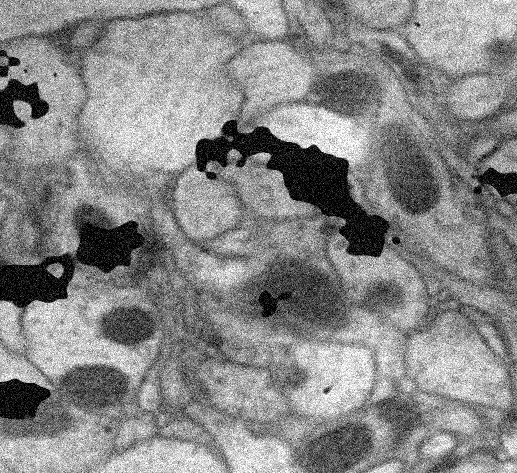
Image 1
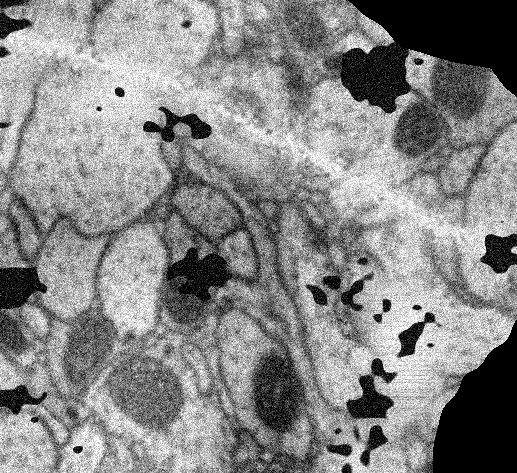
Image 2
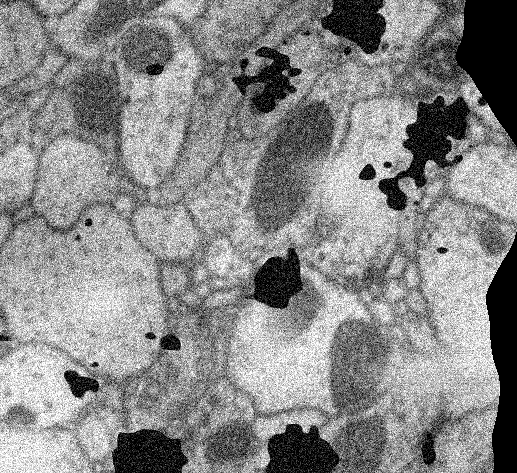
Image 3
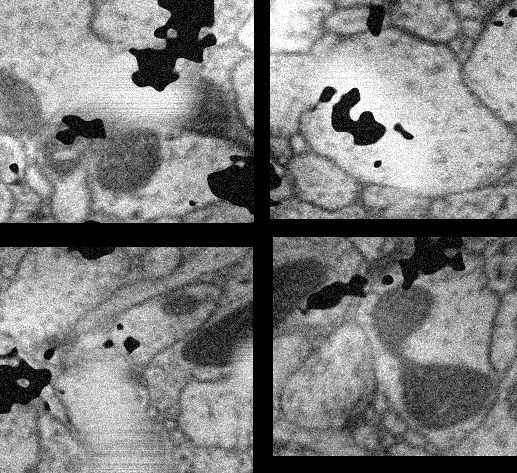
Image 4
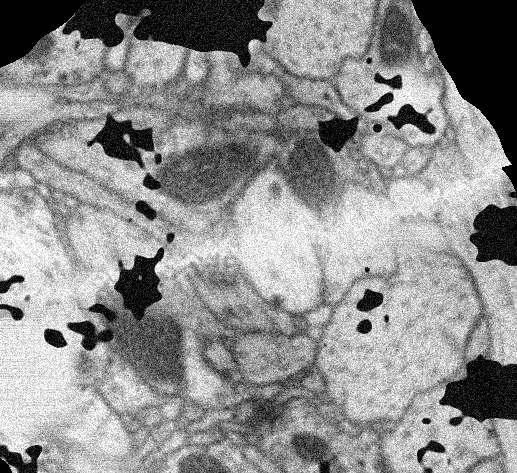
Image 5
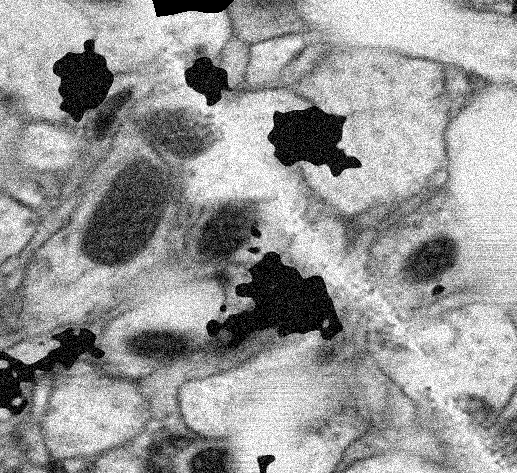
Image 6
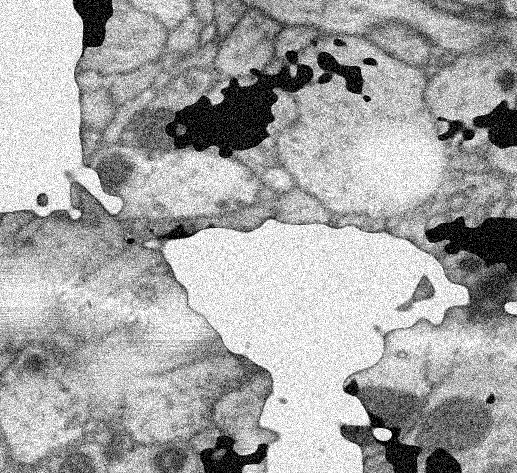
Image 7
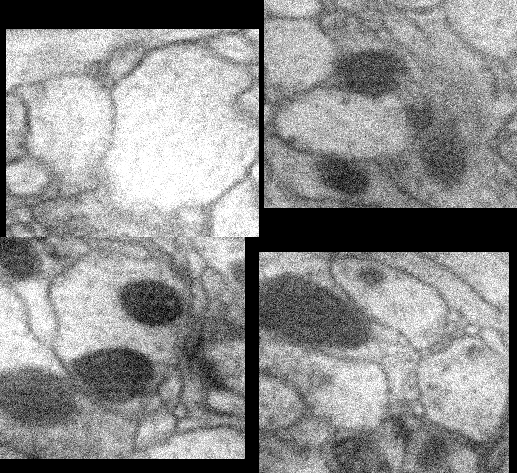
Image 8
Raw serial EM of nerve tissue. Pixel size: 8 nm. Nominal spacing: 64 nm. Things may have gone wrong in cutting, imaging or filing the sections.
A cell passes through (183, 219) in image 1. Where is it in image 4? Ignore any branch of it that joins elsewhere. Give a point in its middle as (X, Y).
(319, 184)

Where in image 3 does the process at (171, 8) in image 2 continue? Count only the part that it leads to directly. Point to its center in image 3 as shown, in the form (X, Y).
(38, 385)

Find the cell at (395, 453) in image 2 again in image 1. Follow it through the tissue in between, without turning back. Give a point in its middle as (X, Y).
(464, 420)

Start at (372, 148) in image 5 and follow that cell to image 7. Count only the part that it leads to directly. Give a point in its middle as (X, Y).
(183, 39)

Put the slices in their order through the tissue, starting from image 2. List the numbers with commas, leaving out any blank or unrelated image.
2, 6, 1, 5, 8, 7, 3, 4

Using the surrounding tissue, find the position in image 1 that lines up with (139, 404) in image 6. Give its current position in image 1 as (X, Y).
(413, 360)

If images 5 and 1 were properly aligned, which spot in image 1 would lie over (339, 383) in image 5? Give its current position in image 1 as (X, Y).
(142, 164)

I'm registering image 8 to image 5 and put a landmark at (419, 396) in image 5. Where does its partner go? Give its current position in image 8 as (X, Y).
(114, 131)

